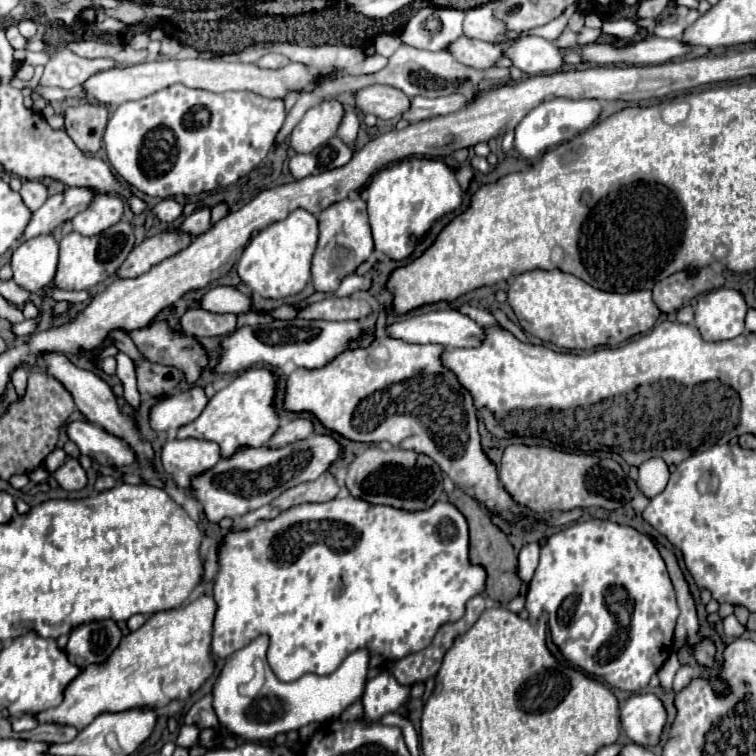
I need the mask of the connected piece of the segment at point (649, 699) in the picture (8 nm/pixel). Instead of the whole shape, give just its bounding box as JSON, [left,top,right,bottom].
[620,692,668,746]

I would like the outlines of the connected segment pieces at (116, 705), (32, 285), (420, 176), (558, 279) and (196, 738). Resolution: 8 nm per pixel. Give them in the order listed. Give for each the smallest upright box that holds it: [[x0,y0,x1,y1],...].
[[34,594,216,728],[12,234,58,292],[366,158,462,260],[508,270,660,350],[176,726,200,748]]

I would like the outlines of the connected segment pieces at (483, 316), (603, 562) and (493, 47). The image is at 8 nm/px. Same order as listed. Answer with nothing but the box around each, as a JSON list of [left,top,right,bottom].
[[458,304,504,329],[526,520,678,692],[450,38,512,70]]

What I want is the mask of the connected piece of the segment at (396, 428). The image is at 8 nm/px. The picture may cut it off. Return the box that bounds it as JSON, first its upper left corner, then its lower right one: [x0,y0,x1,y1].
[284,330,546,526]

